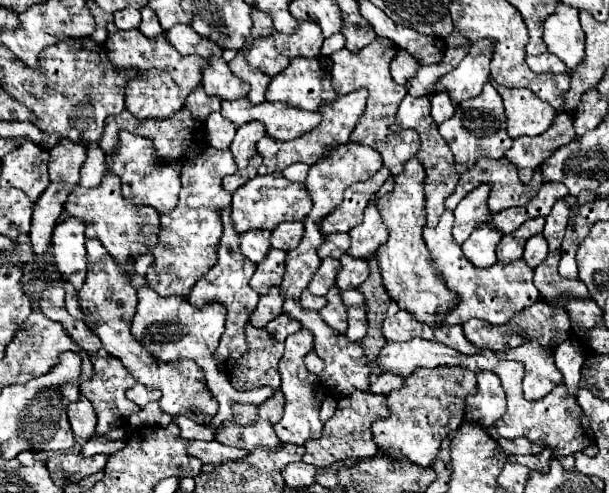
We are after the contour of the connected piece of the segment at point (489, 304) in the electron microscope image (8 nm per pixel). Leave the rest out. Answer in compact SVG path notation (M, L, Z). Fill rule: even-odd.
M447 210L441 216L437 228L425 228L423 238L433 256L435 268L443 274L443 280L451 292L459 296L459 304L449 314L441 314L441 324L465 324L471 318L485 320L489 324L505 324L513 318L515 312L535 304L539 300L539 290L533 286L533 270L523 262L517 260L513 264L493 264L489 268L473 266L461 252L461 246L453 242L451 236L453 228L453 212Z

